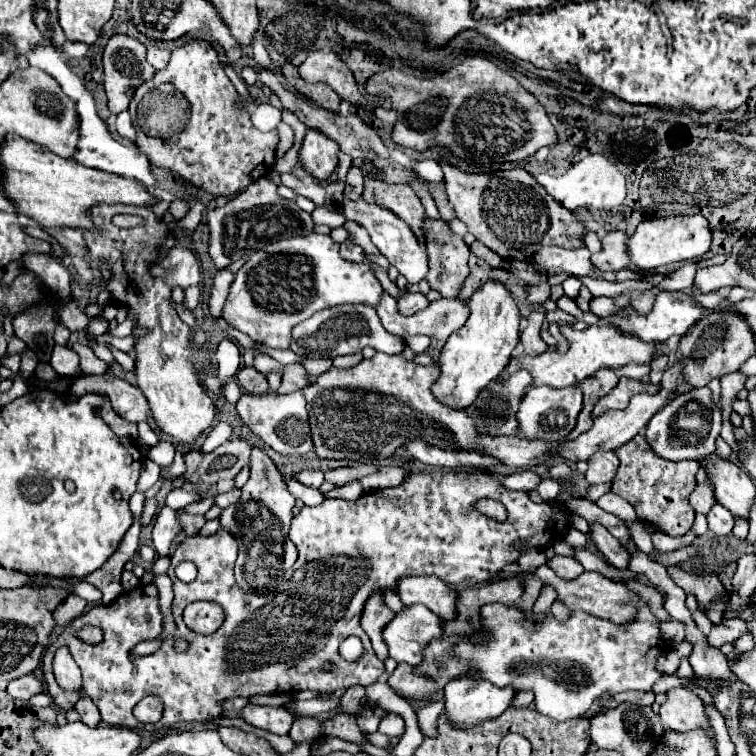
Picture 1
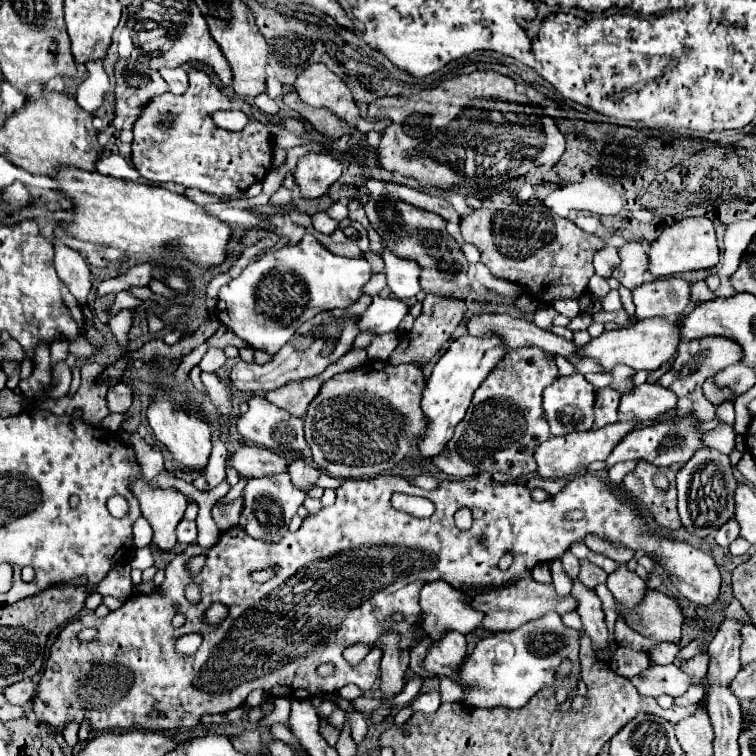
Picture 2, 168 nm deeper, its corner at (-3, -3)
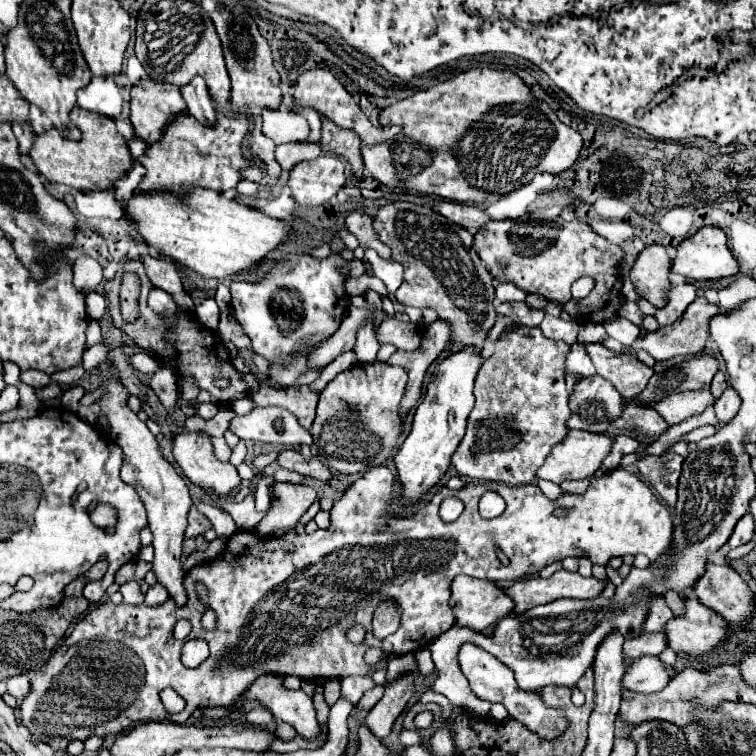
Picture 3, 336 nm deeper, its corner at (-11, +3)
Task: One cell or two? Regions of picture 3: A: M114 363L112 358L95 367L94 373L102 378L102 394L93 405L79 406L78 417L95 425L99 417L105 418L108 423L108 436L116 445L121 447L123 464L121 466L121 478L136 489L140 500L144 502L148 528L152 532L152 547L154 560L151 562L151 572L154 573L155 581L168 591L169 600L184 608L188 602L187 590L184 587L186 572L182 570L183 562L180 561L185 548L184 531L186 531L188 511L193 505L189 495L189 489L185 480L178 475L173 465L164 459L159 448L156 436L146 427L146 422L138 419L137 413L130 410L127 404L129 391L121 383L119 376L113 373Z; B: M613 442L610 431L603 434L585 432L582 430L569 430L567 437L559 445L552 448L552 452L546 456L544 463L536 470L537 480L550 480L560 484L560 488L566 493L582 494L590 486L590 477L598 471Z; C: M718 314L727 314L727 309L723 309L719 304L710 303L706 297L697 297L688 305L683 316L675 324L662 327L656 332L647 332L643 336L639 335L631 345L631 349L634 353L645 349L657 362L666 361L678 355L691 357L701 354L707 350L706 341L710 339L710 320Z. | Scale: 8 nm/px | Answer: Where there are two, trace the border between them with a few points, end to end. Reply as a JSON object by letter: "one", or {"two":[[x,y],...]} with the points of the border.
{"A":"one","B":{"two":[[589,478],[568,478],[560,484]]},"C":"one"}

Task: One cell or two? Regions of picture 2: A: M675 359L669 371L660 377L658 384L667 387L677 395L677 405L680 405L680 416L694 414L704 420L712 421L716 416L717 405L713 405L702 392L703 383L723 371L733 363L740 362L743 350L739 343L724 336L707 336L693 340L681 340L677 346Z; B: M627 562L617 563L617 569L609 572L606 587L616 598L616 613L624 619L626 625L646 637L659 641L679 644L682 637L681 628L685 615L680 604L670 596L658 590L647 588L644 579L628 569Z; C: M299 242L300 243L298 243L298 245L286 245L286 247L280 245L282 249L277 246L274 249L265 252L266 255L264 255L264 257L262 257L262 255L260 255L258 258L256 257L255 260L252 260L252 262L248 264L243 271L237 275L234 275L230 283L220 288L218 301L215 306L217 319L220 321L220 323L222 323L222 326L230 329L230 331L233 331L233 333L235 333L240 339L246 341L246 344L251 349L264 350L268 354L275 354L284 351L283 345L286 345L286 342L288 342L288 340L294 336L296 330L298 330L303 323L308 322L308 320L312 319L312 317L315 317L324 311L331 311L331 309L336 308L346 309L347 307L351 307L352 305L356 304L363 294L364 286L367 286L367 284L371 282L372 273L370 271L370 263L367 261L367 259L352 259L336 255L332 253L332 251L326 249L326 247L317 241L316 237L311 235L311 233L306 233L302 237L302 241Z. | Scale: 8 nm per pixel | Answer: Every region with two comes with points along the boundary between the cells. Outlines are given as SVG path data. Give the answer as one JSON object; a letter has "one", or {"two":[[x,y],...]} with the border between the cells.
{"A":"one","B":{"two":[[647,588],[633,606],[630,607],[621,602],[616,602]]},"C":"one"}

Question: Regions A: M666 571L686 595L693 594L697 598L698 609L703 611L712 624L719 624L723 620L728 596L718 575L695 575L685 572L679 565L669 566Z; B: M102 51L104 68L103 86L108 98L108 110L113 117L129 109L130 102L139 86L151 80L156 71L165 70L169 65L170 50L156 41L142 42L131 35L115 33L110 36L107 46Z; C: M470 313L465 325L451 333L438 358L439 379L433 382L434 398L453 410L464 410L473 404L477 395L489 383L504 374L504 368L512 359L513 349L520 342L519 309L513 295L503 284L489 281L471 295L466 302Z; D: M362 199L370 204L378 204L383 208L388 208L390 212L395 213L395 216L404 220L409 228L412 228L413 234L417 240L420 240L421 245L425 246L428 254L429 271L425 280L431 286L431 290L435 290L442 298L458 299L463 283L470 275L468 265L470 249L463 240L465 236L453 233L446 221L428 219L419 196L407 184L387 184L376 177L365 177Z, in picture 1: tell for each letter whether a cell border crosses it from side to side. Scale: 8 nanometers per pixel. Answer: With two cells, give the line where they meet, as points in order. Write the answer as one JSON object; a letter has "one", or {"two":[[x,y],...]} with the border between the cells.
{"A":"one","B":{"two":[[145,42],[146,60],[156,70]]},"C":"one","D":{"two":[[428,219],[423,224],[425,245]]}}

